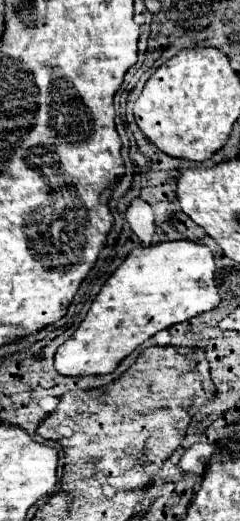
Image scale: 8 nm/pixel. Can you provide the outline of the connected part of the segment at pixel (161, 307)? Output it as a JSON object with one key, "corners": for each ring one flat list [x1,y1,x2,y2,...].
{"corners":[[179,240,135,248,103,284,75,334,59,346,55,370,73,378,111,374,123,358,159,330,213,310,221,302,213,278,215,260,205,244]]}

